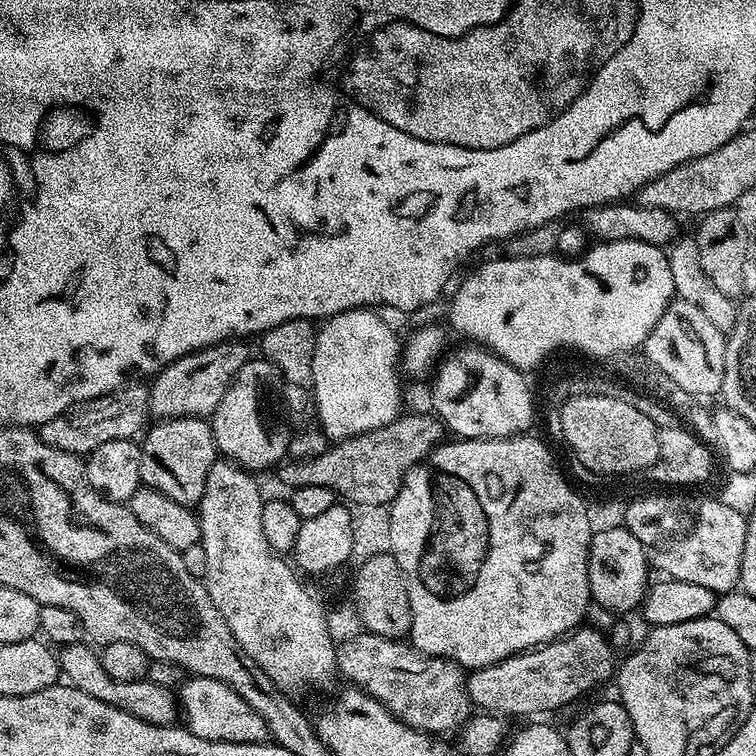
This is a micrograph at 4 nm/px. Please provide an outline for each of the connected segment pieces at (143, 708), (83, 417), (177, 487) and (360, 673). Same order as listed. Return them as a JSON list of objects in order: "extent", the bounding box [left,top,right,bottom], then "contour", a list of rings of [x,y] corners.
[{"extent":[58,643,178,725],"contour":[[[91,643],[65,644],[59,649],[58,659],[63,679],[72,687],[90,694],[90,698],[98,698],[110,706],[117,707],[118,710],[134,715],[142,722],[160,725],[177,723],[178,696],[173,689],[158,686],[146,678],[138,682],[114,682],[114,678],[110,678],[110,674],[102,670],[102,662],[99,655],[94,654]]]},{"extent":[38,382,150,457],"contour":[[[144,382],[132,383],[125,383],[112,392],[102,394],[93,400],[83,400],[81,404],[75,404],[72,408],[67,408],[62,414],[50,418],[50,422],[39,425],[38,431],[42,442],[46,442],[58,450],[66,450],[76,456],[83,457],[89,452],[98,450],[98,446],[102,446],[102,442],[131,440],[139,437],[145,431],[150,420],[148,410],[149,385]]]},{"extent":[141,416,218,506],"contour":[[[179,416],[154,424],[142,436],[141,481],[147,487],[166,494],[168,498],[174,498],[174,502],[189,506],[199,505],[206,490],[210,466],[218,458],[211,423],[199,416]]]},{"extent":[336,631,474,734],"contour":[[[360,631],[356,637],[339,641],[336,666],[339,675],[344,675],[349,685],[382,702],[390,714],[419,732],[444,734],[440,732],[459,729],[474,708],[464,685],[465,669],[452,660],[428,656],[404,640],[391,640],[373,632]]]}]

